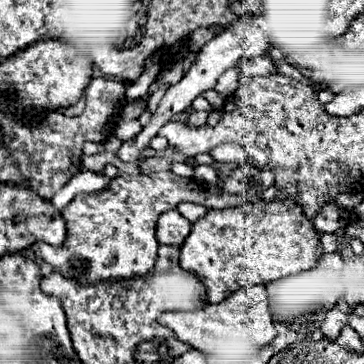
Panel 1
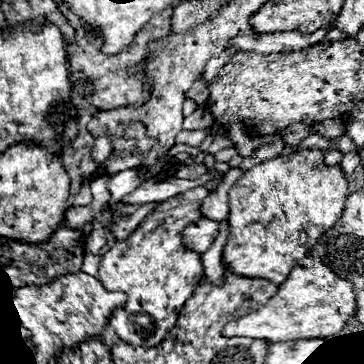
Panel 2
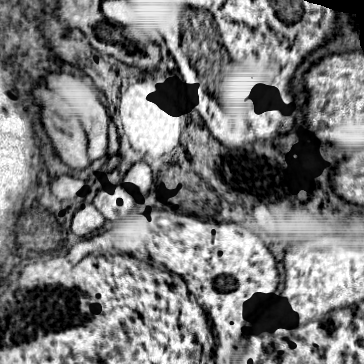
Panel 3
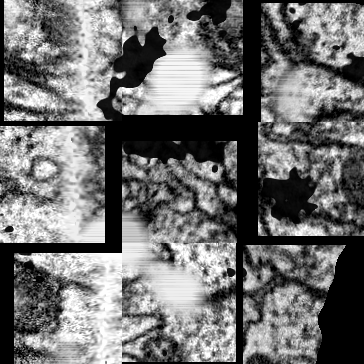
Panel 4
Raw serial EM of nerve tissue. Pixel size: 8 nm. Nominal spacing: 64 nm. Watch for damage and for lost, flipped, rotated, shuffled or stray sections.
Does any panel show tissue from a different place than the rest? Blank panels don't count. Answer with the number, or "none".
3

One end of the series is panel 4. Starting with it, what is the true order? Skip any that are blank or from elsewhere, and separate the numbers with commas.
4, 1, 2

